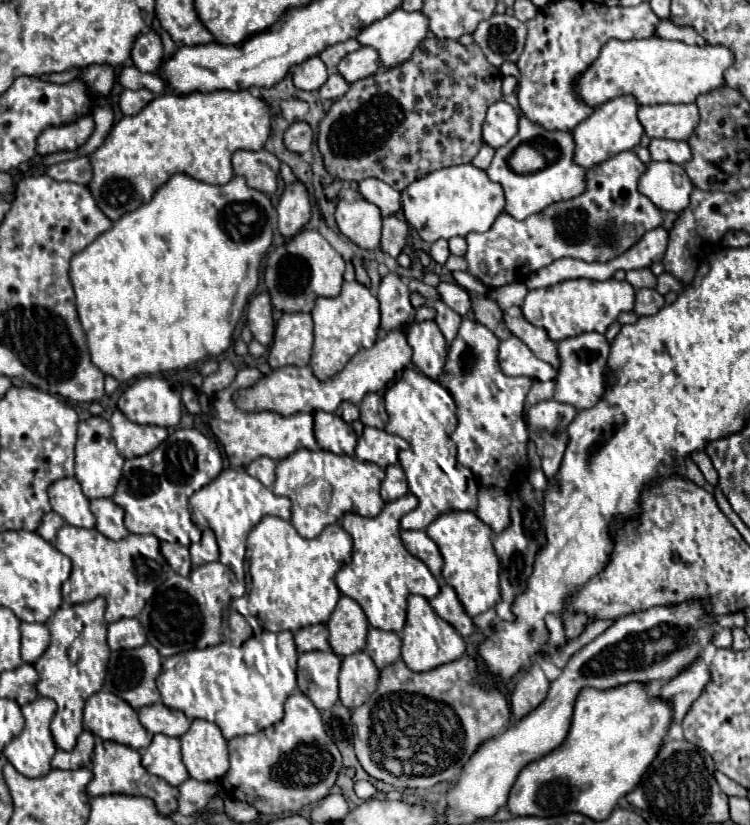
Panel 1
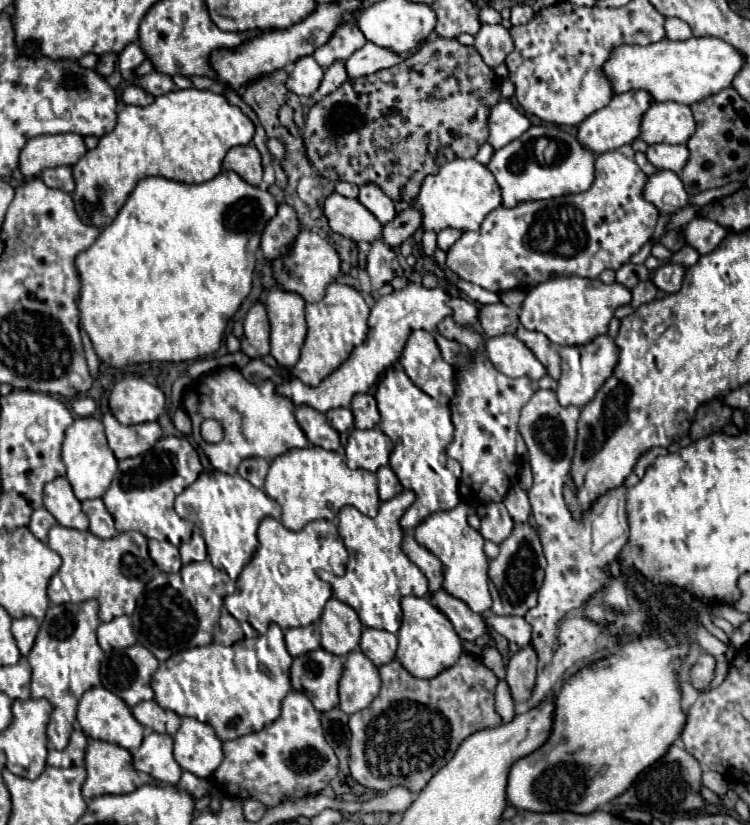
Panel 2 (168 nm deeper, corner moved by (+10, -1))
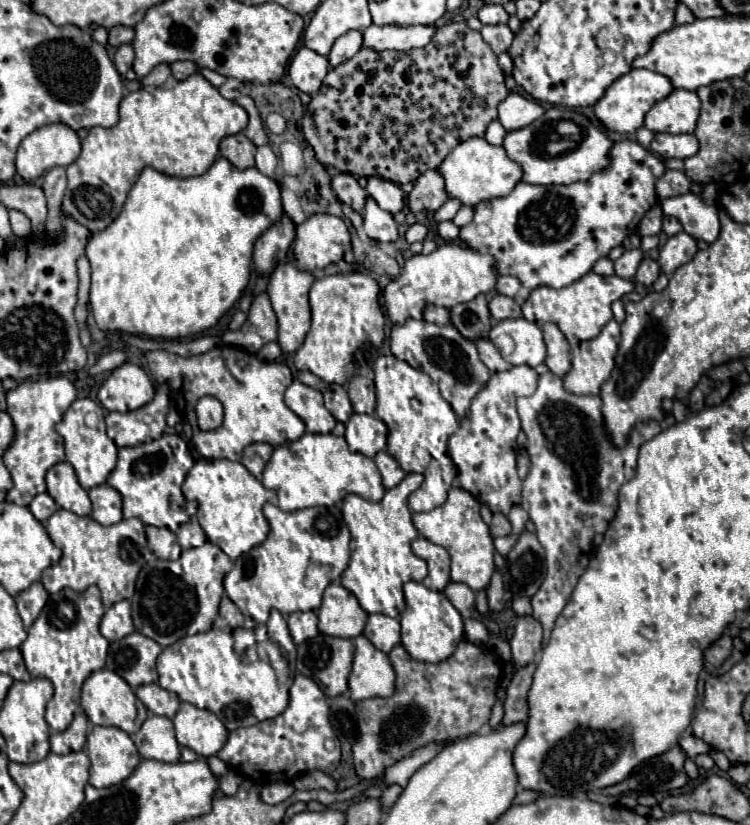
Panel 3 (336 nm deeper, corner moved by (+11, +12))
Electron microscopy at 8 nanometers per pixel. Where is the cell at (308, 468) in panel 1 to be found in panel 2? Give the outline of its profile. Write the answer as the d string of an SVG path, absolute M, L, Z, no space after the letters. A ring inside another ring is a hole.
M322 447L290 449L276 457L266 475L264 491L282 507L282 525L290 531L302 531L310 521L336 519L338 511L346 505L356 507L360 513L374 517L378 513L376 475L366 469L346 467L346 457L340 451L326 451Z

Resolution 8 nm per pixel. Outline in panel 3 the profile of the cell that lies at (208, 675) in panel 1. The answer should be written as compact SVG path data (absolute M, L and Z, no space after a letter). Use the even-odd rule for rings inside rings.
M271 610L266 624L255 625L251 629L243 626L229 628L229 624L218 612L218 617L209 632L185 636L177 640L173 646L167 646L157 658L157 672L161 688L175 692L183 702L213 712L225 724L227 730L237 730L239 726L253 726L257 722L275 718L287 708L289 690L296 672L296 660L296 645L291 640L285 618L277 610Z

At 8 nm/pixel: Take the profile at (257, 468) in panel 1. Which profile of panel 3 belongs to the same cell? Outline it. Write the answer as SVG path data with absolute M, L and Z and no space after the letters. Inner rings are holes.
M249 444L249 446L245 448L245 452L243 452L241 464L243 464L253 476L261 478L261 472L263 472L263 468L267 466L271 454L273 454L273 446L269 446L269 444Z

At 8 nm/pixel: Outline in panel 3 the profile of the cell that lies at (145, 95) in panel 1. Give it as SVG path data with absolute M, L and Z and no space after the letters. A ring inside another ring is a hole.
M159 64L149 76L145 76L141 80L141 84L145 88L151 88L151 86L161 86L161 84L165 84L169 80L171 80L171 68L169 68L169 64Z

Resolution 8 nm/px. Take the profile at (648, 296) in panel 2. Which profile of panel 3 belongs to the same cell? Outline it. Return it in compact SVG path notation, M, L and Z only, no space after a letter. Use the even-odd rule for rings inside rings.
M645 256L637 268L637 274L635 274L635 280L645 284L645 286L651 286L661 274L661 266L657 260L653 260L651 256Z

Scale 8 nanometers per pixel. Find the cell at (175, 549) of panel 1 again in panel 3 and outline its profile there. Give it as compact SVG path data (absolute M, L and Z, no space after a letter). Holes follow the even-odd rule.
M147 526L145 528L149 550L161 558L161 560L177 560L181 554L181 546L177 542L177 536L169 528Z

